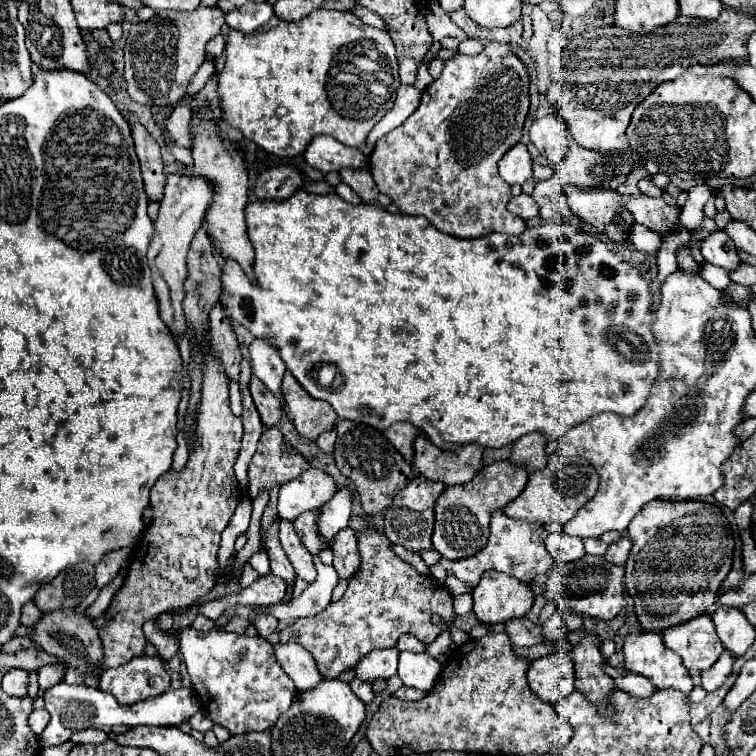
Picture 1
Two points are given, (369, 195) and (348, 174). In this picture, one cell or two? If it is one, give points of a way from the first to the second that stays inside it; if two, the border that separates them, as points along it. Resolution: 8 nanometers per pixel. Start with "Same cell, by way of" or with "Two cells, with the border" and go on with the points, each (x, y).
Same cell, by way of (358, 186)

